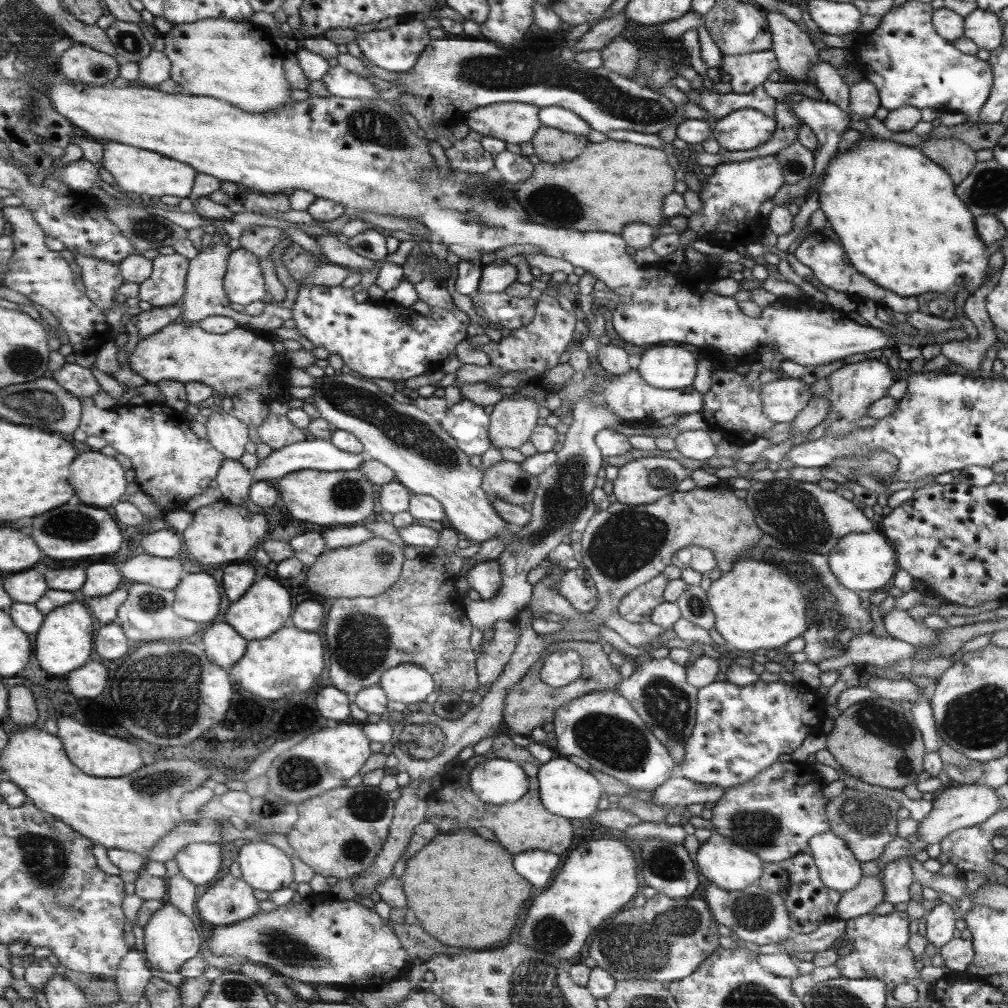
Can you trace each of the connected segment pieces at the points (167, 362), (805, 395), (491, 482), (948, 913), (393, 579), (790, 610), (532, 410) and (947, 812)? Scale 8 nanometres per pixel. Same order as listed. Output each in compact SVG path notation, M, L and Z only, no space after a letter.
M178 321L138 341L127 360L129 366L147 382L176 380L183 384L201 382L220 394L232 398L242 390L260 388L269 402L276 400L271 393L273 384L289 386L290 364L280 360L279 353L266 335L257 335L246 327L238 327L228 334L206 332L198 324Z
M781 376L761 384L762 412L775 424L791 422L812 398L810 384Z
M501 460L482 473L481 487L489 499L521 506L531 502L535 496L536 476L525 472L519 463Z
M948 904L935 905L926 915L925 938L938 950L952 939L955 913Z
M371 538L359 546L351 546L345 548L338 548L324 554L311 566L311 570L308 570L305 578L305 584L311 586L313 592L317 594L323 594L323 596L329 596L329 598L341 599L341 598L355 598L355 597L375 597L388 592L392 586L399 580L399 575L402 572L402 567L405 564L406 559L403 557L403 547L385 540L385 538Z
M739 560L733 562L731 570L721 574L717 580L711 582L706 594L709 609L713 613L714 628L721 635L726 646L731 649L749 652L764 648L767 651L783 647L783 644L791 638L801 636L805 630L805 602L799 594L799 588L795 582L787 578L787 574L777 572L768 563L756 560Z
M507 395L493 405L490 414L491 446L517 450L537 426L537 404L533 399Z
M981 782L958 784L945 789L933 799L934 806L931 806L929 814L918 821L916 829L918 839L923 840L925 844L935 844L939 843L941 839L945 839L950 832L982 823L986 818L1000 810L1000 799L997 799L996 793L995 788L990 788L989 785Z

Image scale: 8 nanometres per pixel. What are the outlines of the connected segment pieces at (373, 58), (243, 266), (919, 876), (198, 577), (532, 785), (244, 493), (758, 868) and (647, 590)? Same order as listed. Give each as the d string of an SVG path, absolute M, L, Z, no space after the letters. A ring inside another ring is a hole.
M408 18L386 29L368 31L357 35L357 44L364 56L379 68L393 73L410 71L417 63L417 56L427 48L429 34L419 18Z
M242 246L232 251L224 287L233 303L249 306L263 300L267 286L259 266L259 257Z
M913 857L908 860L908 863L912 870L912 879L922 887L926 886L936 892L938 890L938 892L948 894L955 902L958 902L961 896L963 896L965 885L961 873L958 875L943 876L938 872L929 872Z
M205 572L183 578L175 592L174 611L187 620L203 624L213 622L221 616L221 606L227 606L221 600L221 586L215 584L215 578Z
M494 734L491 746L480 755L473 755L465 762L454 764L445 774L451 782L459 782L461 788L447 788L447 792L443 790L443 786L438 785L435 800L426 802L424 822L430 822L435 825L435 829L440 834L446 833L445 830L453 830L453 828L489 828L495 838L499 840L499 844L503 844L503 848L507 848L507 852L523 852L523 850L531 850L531 848L543 848L547 852L563 852L569 844L571 844L571 834L573 828L569 824L569 820L554 816L554 814L545 812L545 808L538 796L538 768L539 762L533 758L525 747L519 748L515 746L508 735ZM492 758L500 758L503 760L514 760L526 774L528 778L528 791L517 802L510 802L505 805L491 805L481 802L473 792L469 792L469 784L467 784L467 766L475 766L477 762L483 762Z
M227 458L216 478L223 498L235 505L242 505L250 498L250 490L255 481L254 471L245 468L238 460Z
M712 832L706 840L699 844L697 852L695 852L695 860L698 863L699 872L709 882L729 892L744 890L745 887L755 884L765 866L757 853L735 844L730 837L719 836L715 832Z
M663 574L648 580L627 593L618 605L618 615L627 622L643 623L650 621L650 614L663 601L663 590L668 579Z

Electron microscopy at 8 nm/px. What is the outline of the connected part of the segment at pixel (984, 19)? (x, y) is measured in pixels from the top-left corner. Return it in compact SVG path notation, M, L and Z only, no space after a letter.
M977 8L965 16L964 24L964 36L979 49L991 52L1002 45L1003 23L995 13Z

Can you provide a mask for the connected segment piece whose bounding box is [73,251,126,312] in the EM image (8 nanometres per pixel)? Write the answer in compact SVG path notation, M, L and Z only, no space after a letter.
M77 251L73 255L81 268L86 295L104 312L113 308L113 294L126 282L120 265Z

